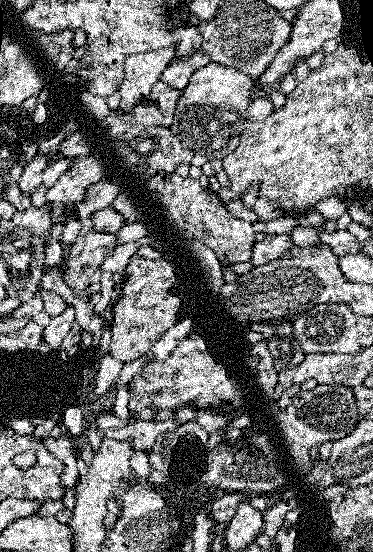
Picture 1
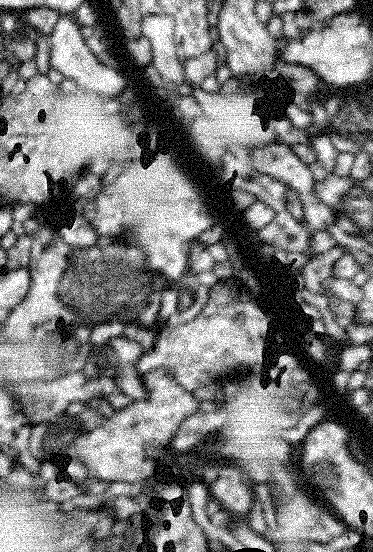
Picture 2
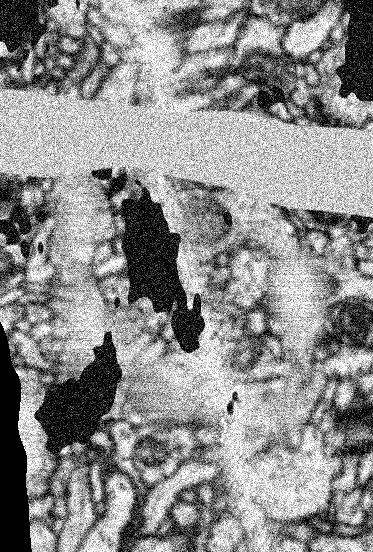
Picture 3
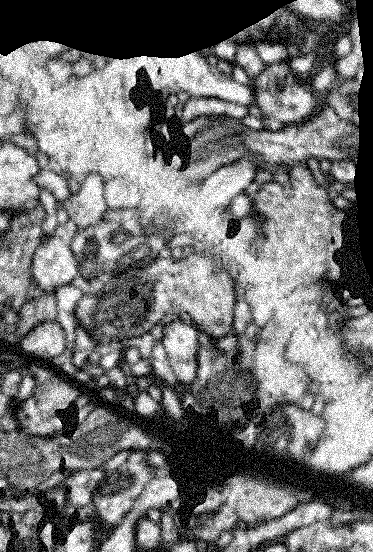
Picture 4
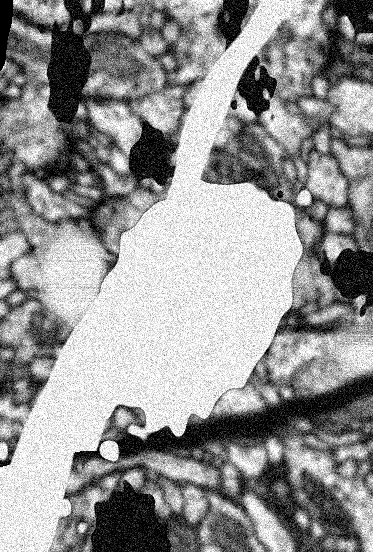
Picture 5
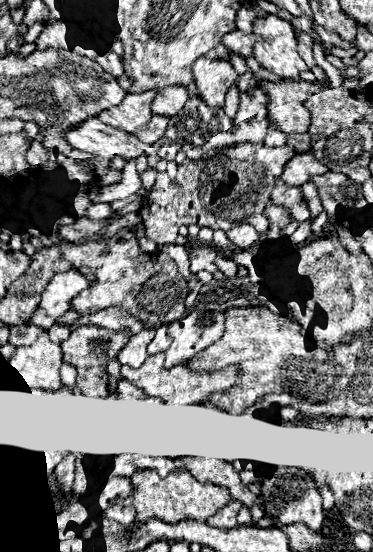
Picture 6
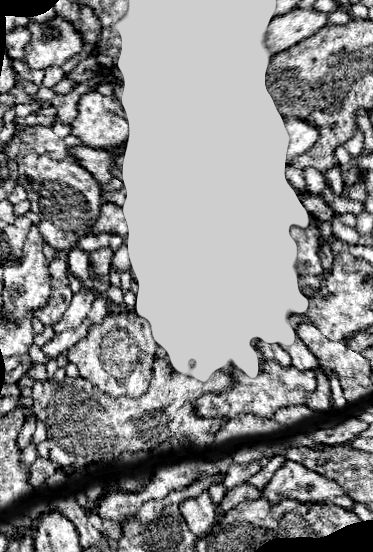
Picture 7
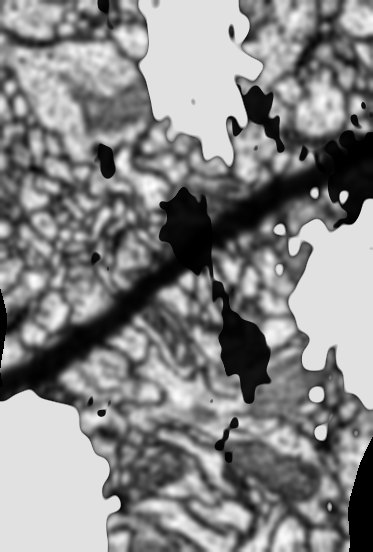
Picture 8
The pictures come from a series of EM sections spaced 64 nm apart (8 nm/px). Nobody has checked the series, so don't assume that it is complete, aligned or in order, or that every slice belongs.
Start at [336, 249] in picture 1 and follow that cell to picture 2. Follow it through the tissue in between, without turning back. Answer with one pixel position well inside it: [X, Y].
[19, 256]

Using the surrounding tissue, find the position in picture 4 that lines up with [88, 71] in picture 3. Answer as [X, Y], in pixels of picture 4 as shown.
[36, 235]

